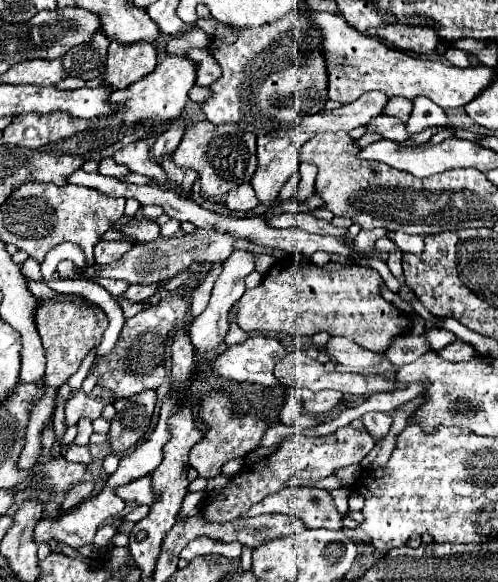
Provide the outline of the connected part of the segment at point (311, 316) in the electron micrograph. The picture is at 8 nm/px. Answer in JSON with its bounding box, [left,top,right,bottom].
[237,255,411,353]

